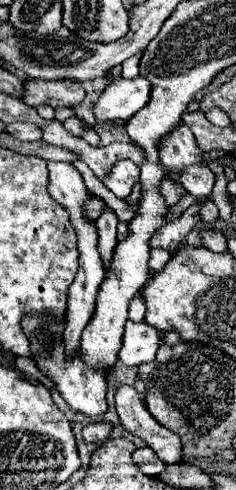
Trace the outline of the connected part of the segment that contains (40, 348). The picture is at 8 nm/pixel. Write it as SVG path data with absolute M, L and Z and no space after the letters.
M35 314L35 316L25 316L25 320L21 322L25 334L31 338L31 352L35 356L35 364L41 372L45 372L51 380L55 380L61 396L65 398L65 402L69 404L71 410L81 412L89 418L93 416L103 416L107 412L107 378L103 372L89 368L81 356L75 356L73 360L65 360L65 348L63 348L63 328L65 328L65 320L61 320L59 324L55 320L49 320L43 314Z

